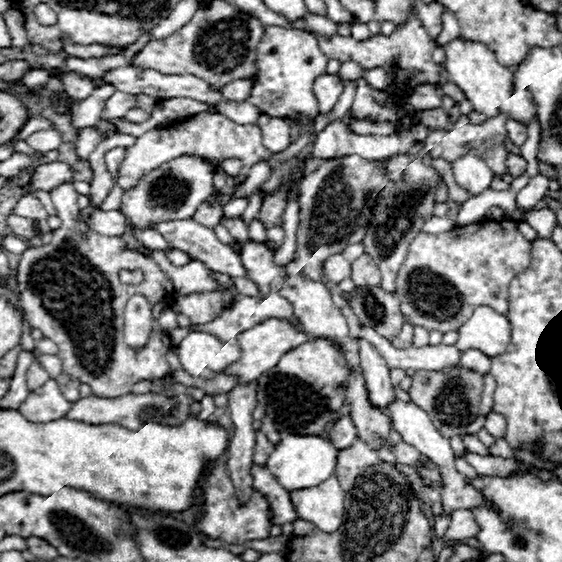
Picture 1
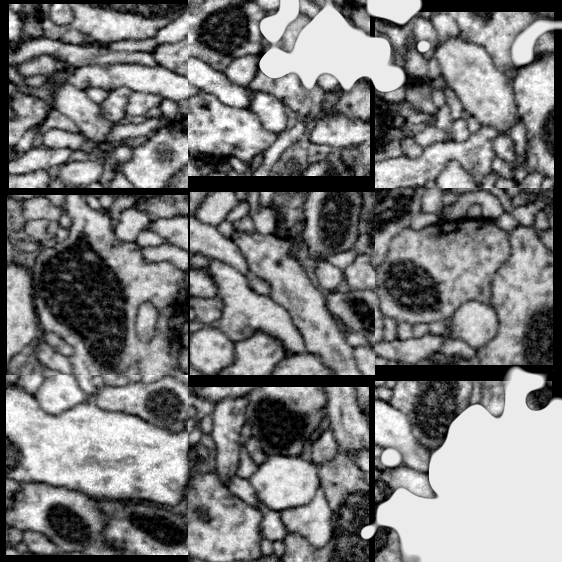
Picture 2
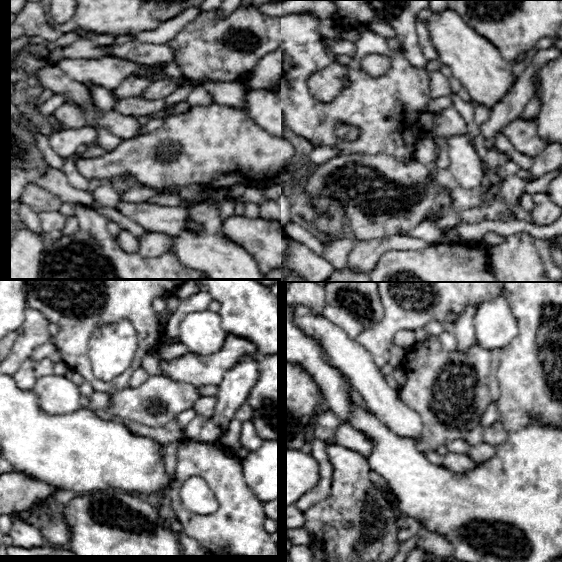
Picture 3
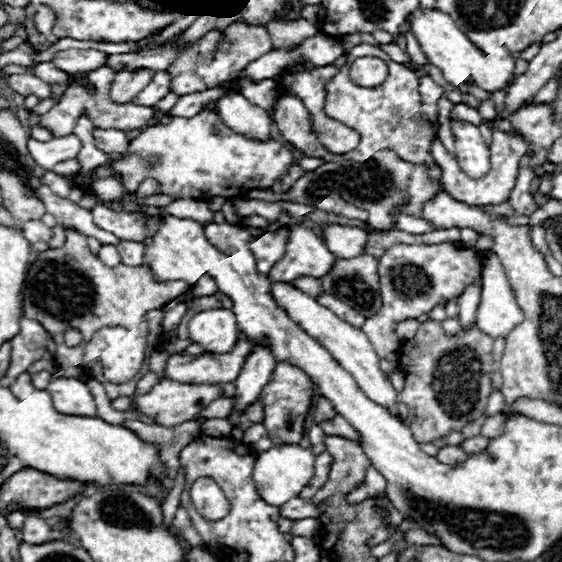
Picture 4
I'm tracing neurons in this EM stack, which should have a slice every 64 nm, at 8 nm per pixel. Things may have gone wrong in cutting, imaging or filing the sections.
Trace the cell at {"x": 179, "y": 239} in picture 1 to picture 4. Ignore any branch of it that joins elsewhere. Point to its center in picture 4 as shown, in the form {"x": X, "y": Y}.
{"x": 127, "y": 226}

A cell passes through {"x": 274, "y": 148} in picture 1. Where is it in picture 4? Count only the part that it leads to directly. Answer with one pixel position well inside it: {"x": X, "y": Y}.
{"x": 244, "y": 118}

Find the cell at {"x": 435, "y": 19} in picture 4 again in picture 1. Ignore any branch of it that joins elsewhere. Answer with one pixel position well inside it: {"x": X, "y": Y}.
{"x": 472, "y": 65}

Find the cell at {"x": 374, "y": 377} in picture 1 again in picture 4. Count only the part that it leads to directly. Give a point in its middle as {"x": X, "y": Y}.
{"x": 414, "y": 278}

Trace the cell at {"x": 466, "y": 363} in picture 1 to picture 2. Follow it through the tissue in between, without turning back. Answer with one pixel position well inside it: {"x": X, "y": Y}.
{"x": 453, "y": 347}

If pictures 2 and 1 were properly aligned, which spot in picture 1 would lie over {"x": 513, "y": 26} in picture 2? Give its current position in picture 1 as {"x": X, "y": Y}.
{"x": 515, "y": 20}

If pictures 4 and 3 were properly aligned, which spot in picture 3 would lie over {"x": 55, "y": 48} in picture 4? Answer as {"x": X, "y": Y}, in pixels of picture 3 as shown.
{"x": 73, "y": 38}

